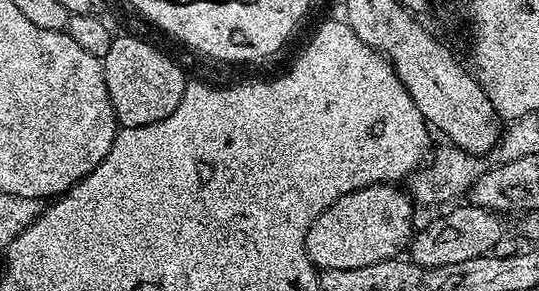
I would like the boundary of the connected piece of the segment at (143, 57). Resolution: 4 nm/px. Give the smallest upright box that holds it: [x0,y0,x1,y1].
[102,35,188,127]

